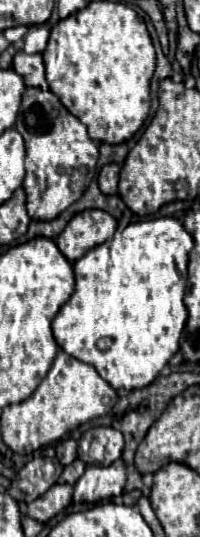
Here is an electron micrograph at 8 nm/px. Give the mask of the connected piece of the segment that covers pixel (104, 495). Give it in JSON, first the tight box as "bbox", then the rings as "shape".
{"bbox":[73,460,127,504],"shape":[[[117,460],[111,466],[91,464],[87,466],[79,482],[73,486],[75,488],[73,500],[93,504],[93,502],[117,498],[123,494],[125,482],[127,482],[127,474],[123,460]]]}

